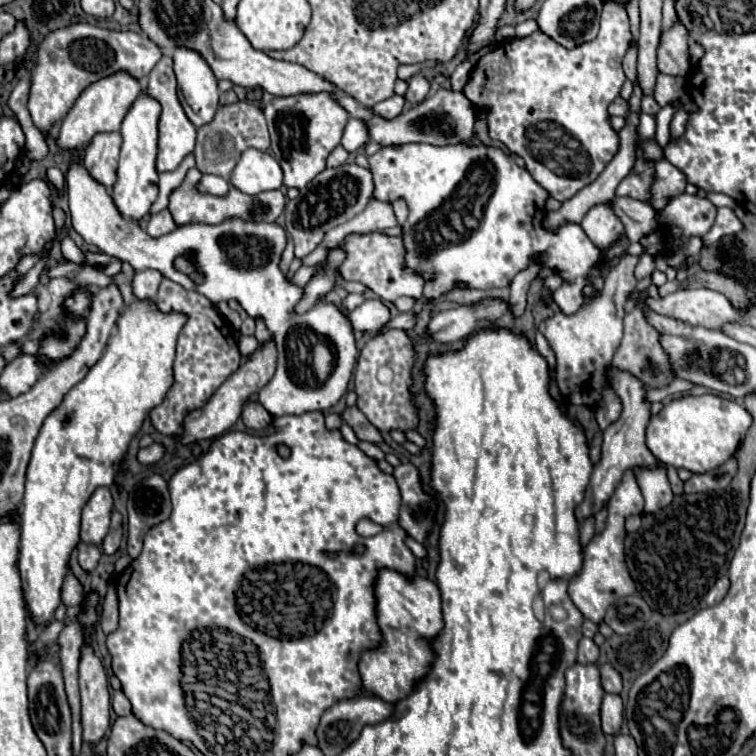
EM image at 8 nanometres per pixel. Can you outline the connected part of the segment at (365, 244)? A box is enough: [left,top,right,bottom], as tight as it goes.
[341,233,423,301]

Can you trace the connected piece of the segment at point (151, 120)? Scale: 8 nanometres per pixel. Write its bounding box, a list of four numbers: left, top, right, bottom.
[113,89,161,219]

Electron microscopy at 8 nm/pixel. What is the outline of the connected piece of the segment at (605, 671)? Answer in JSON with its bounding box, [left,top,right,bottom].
[599,663,623,693]

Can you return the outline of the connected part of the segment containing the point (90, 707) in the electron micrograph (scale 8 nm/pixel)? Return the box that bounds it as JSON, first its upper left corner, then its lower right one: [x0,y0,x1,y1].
[79,645,109,745]

